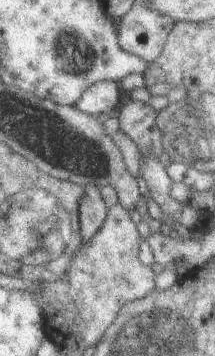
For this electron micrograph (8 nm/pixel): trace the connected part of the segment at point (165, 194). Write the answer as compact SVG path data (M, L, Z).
M152 155L142 157L141 173L151 191L151 197L156 204L164 210L168 223L179 223L180 216L184 205L172 197L172 189L177 181L174 181L168 173L168 167L164 163L160 163L157 158Z

